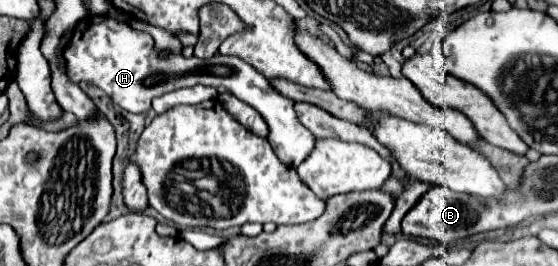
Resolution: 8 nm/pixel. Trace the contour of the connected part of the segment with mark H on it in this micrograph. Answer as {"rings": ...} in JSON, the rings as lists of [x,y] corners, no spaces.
{"rings":[[[95,16],[95,20],[81,20],[77,24],[65,48],[65,60],[67,76],[73,82],[85,80],[99,86],[109,98],[113,98],[115,104],[133,114],[147,112],[155,96],[163,96],[185,86],[223,86],[239,100],[253,106],[265,118],[265,122],[269,124],[269,144],[273,146],[277,158],[283,164],[297,168],[313,150],[315,136],[299,124],[297,114],[293,110],[295,102],[275,92],[263,74],[259,74],[255,68],[251,68],[237,56],[215,54],[209,60],[199,60],[195,56],[185,58],[183,54],[169,52],[167,58],[161,58],[149,34],[129,28],[125,22],[107,16]]]}

